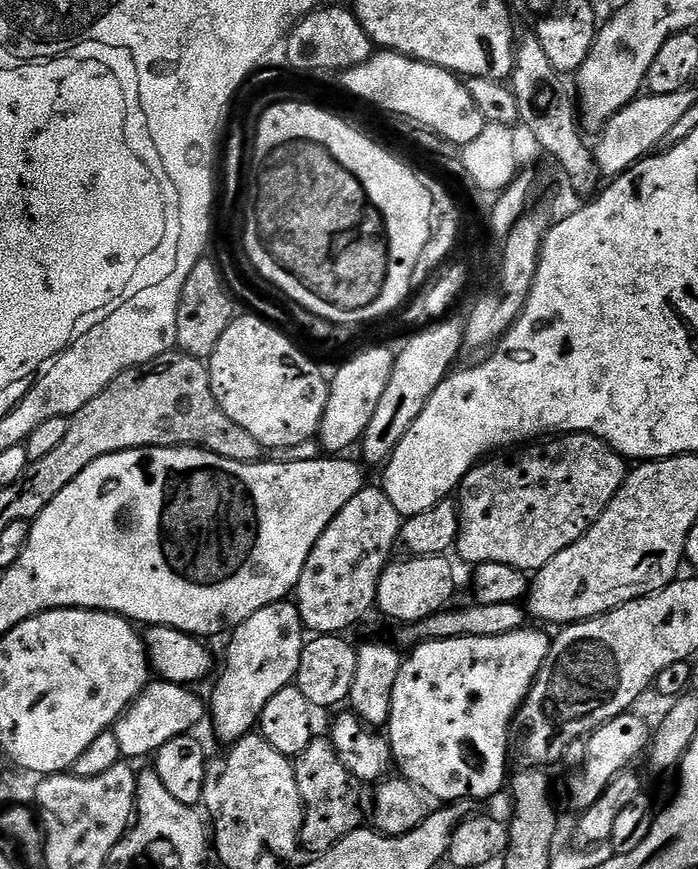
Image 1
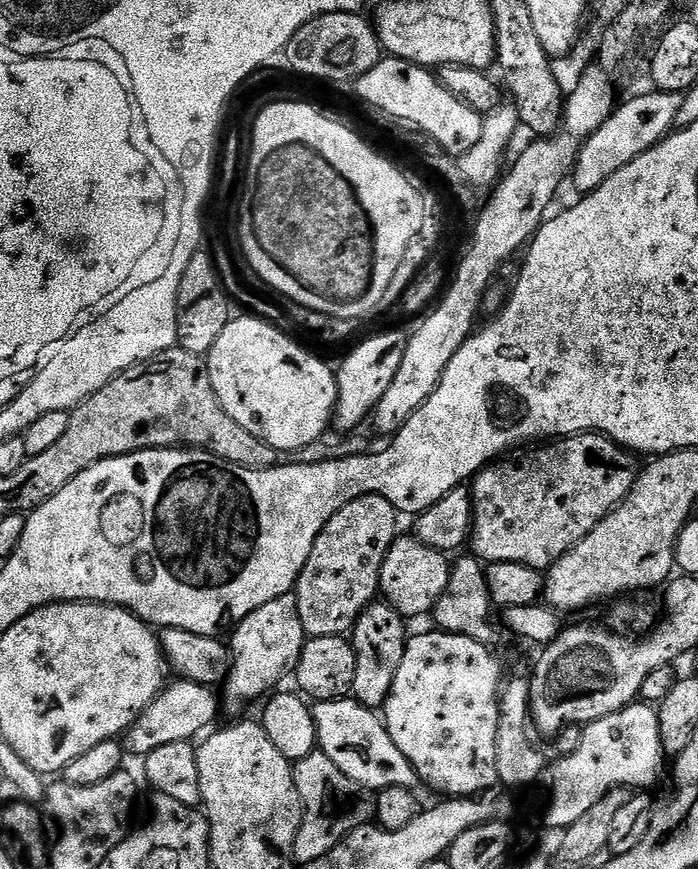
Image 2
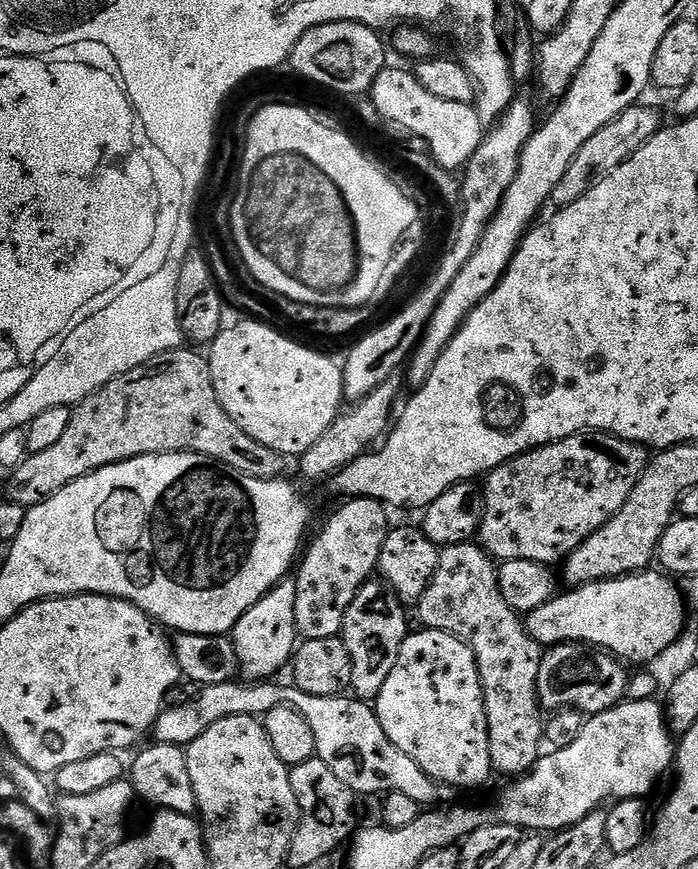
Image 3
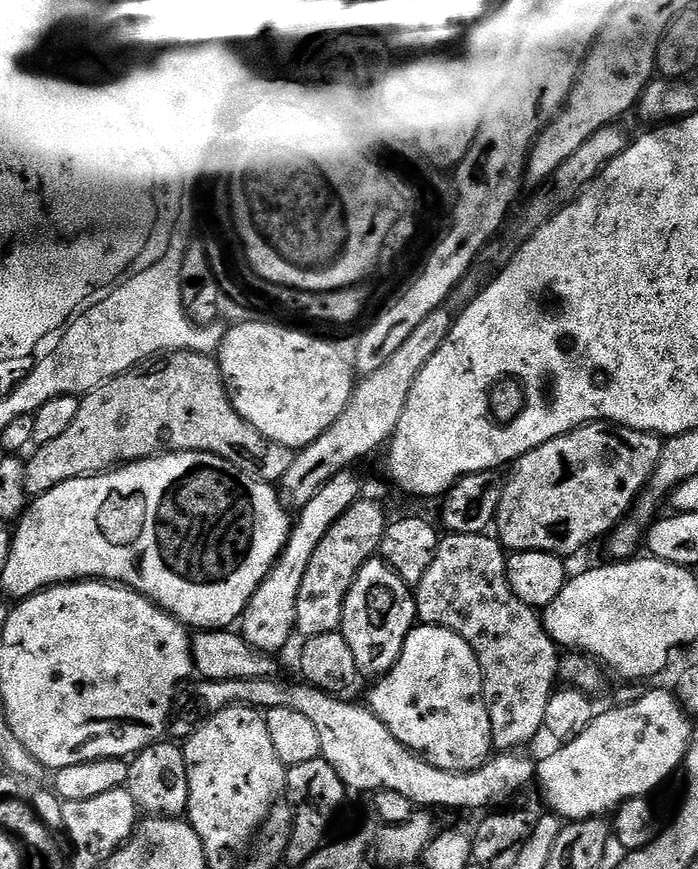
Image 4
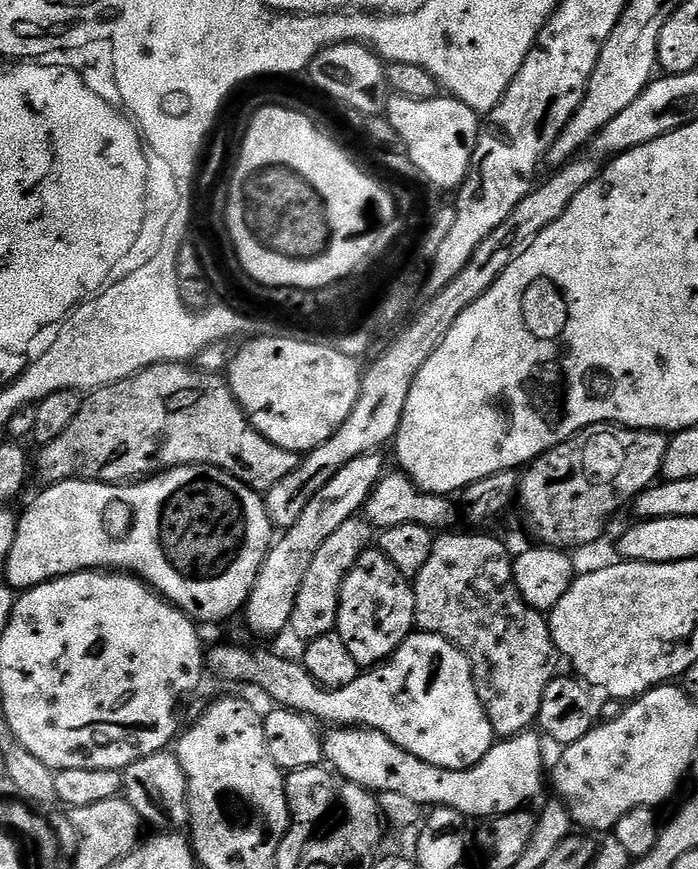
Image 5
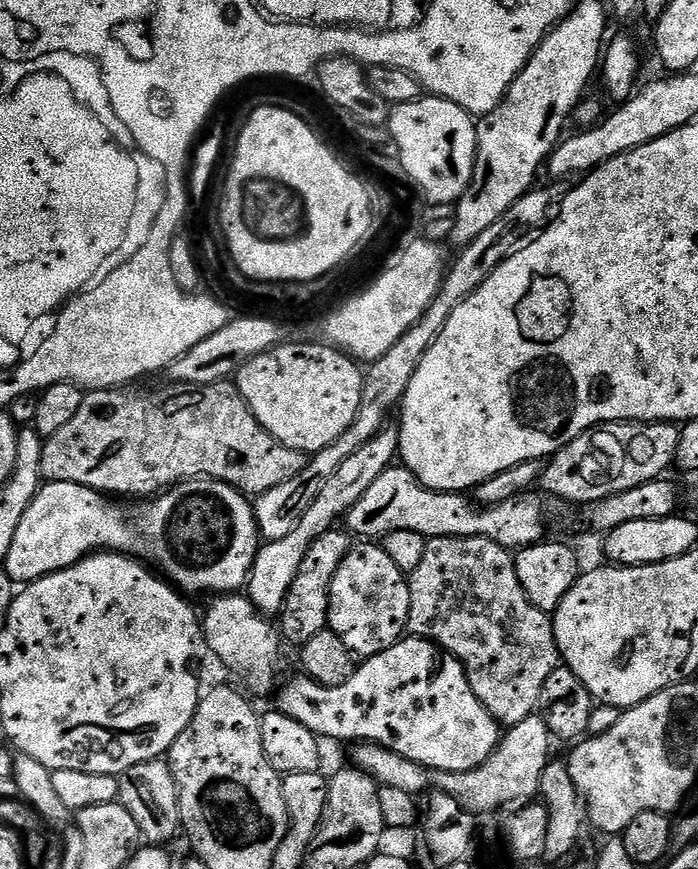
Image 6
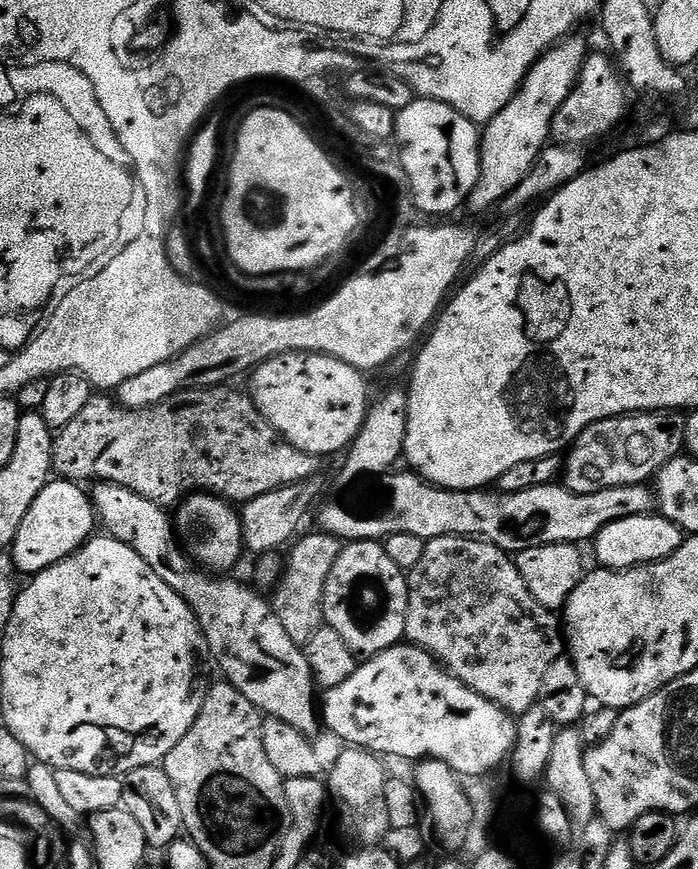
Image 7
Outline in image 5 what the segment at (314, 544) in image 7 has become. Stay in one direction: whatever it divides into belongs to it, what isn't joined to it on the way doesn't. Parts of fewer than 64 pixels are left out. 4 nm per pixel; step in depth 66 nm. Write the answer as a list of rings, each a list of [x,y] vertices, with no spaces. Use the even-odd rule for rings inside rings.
[[[353,518],[342,522],[342,527],[335,534],[330,534],[326,542],[322,542],[318,554],[314,554],[314,562],[310,562],[310,571],[302,582],[302,590],[298,590],[298,602],[294,602],[290,632],[293,632],[300,642],[322,638],[336,631],[342,582],[346,582],[346,574],[354,570],[354,562],[358,562],[360,555],[368,551],[373,540],[372,525],[363,518]]]

